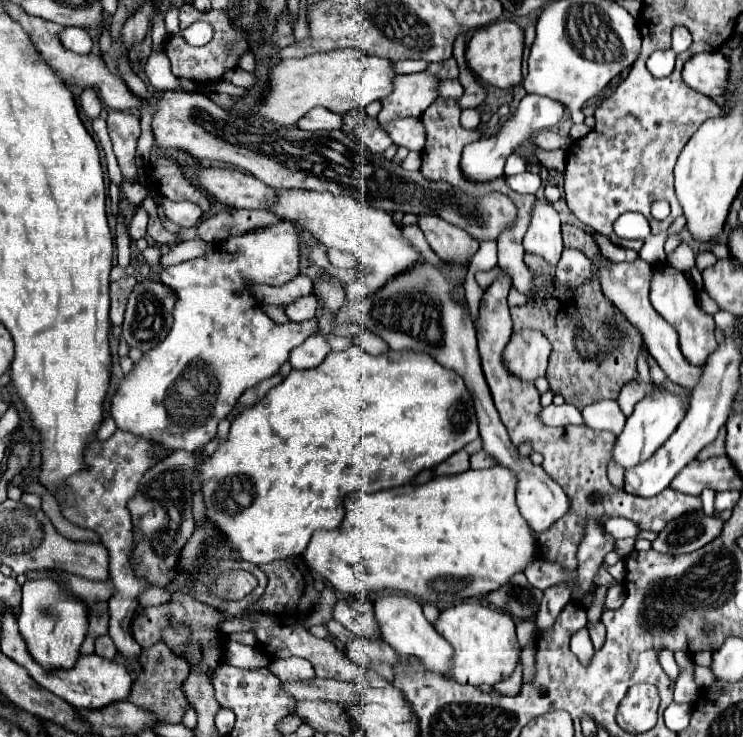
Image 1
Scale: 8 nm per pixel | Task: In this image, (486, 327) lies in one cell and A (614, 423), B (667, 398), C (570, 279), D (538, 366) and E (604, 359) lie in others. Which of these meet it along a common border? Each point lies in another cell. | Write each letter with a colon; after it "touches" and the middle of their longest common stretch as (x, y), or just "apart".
A: touches (601, 429)
B: touches (612, 448)
C: apart
D: touches (506, 365)
E: touches (510, 318)

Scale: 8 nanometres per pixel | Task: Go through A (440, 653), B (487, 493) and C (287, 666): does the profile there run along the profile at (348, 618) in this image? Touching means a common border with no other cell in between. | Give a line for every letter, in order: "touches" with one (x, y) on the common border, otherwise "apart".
A: touches (375, 618)
B: touches (358, 597)
C: apart

